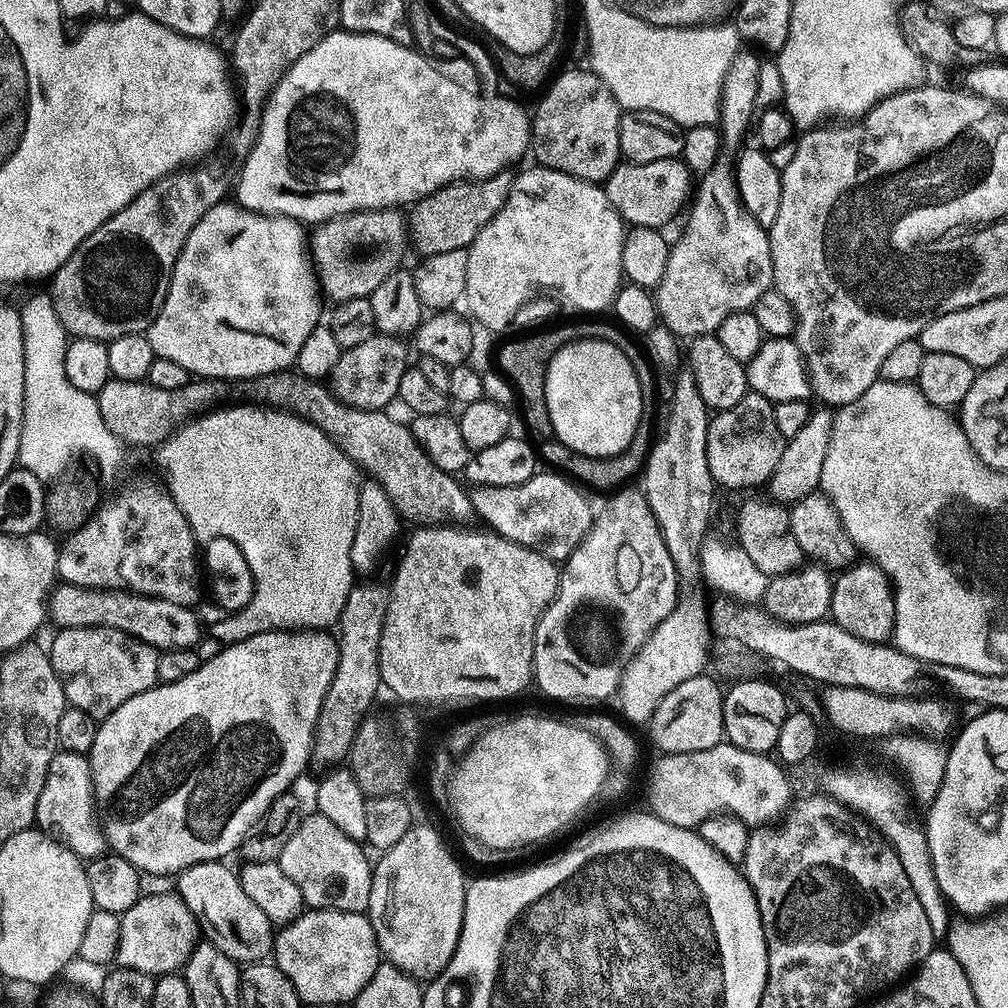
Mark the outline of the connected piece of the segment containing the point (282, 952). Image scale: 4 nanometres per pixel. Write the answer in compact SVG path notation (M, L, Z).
M333 908L306 910L297 920L283 925L275 933L271 955L305 1005L351 1005L382 963L374 926L367 915Z

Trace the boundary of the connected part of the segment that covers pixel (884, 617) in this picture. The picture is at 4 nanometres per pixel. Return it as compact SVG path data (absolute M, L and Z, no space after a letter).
M868 558L849 564L835 577L830 616L835 624L842 626L842 630L850 630L850 634L866 642L879 644L887 641L896 627L896 597L888 575Z

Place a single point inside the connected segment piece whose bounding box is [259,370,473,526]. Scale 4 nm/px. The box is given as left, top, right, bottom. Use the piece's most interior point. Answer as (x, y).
(386, 447)

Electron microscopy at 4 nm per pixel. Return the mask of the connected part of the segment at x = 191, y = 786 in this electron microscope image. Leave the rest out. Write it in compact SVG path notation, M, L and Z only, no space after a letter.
M277 630L254 634L254 638L246 638L242 642L221 647L219 650L221 652L216 652L209 660L207 657L207 659L201 662L198 670L194 670L194 674L186 674L186 678L182 678L178 682L170 682L169 684L157 683L155 688L146 690L142 694L134 694L134 698L130 698L130 702L122 702L122 706L118 706L118 710L114 710L114 714L110 714L104 720L99 721L96 733L94 734L94 746L86 753L88 764L92 768L92 789L96 794L97 805L102 809L102 823L105 829L107 845L115 855L126 858L126 862L130 862L136 867L136 871L141 874L149 872L152 876L170 875L169 877L171 877L173 874L179 874L184 868L199 864L201 860L223 861L225 858L228 858L224 856L230 855L231 852L235 853L239 849L240 844L246 838L246 834L266 814L266 810L274 802L274 798L278 798L283 792L289 791L293 787L292 783L303 774L304 767L308 764L308 759L310 761L313 759L316 742L316 723L320 718L322 702L326 698L326 690L330 686L330 682L334 678L336 667L338 666L340 645L337 637L328 630Z

